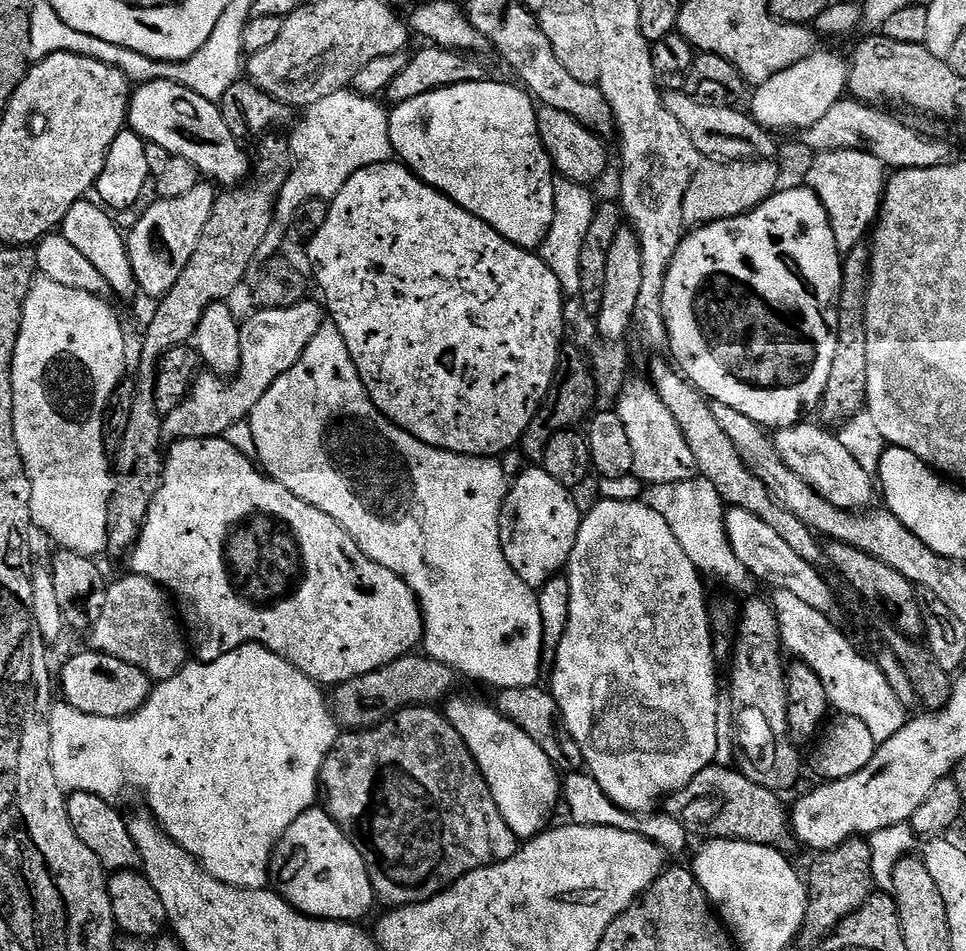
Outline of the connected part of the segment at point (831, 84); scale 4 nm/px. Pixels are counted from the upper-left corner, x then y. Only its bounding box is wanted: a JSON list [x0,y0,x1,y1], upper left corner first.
[750,52,849,133]

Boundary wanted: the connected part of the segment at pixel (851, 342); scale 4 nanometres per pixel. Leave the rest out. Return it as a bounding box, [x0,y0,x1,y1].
[819,243,872,426]

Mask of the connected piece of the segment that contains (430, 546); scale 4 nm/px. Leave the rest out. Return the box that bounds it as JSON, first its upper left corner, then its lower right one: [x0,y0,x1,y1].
[250,322,544,690]

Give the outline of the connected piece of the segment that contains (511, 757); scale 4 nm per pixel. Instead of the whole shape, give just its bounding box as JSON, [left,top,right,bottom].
[446,696,562,842]

